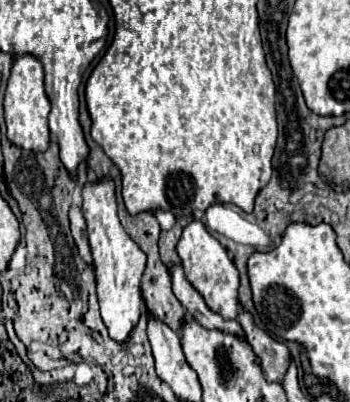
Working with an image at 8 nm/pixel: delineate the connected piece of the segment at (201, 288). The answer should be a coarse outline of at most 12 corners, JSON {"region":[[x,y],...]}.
{"region":[[200,221],[176,253],[186,279],[224,319],[238,317],[240,277]]}

